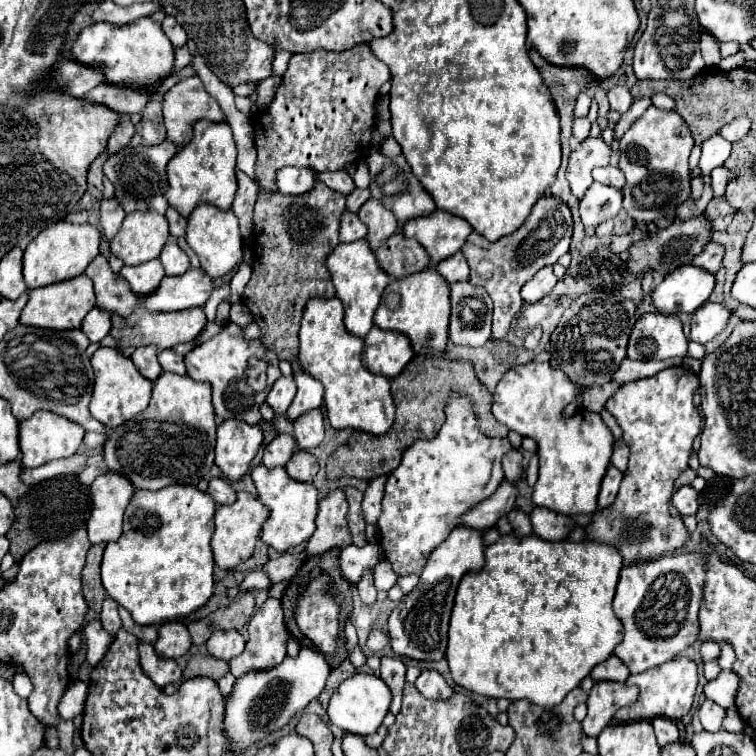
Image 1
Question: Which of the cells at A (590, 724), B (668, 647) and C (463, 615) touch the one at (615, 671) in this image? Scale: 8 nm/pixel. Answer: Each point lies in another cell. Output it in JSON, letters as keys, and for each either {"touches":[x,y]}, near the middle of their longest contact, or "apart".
{"A":{"touches":[611,680]},"B":{"touches":[622,662]},"C":{"touches":[599,662]}}

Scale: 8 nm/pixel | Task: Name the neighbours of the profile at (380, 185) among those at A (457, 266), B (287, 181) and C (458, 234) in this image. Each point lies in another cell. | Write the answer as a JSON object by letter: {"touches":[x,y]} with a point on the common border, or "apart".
{"A":"apart","B":"apart","C":{"touches":[419,217]}}

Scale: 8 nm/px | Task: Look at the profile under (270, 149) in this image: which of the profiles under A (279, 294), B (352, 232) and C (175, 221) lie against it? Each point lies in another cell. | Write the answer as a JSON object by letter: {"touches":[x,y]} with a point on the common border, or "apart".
{"A":{"touches":[267,190]},"B":"apart","C":"apart"}

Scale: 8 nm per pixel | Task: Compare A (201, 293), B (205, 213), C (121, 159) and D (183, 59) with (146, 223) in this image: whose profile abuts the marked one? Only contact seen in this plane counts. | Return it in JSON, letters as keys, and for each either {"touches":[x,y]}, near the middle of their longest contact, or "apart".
{"A":"apart","B":"apart","C":{"touches":[146,211]},"D":"apart"}

